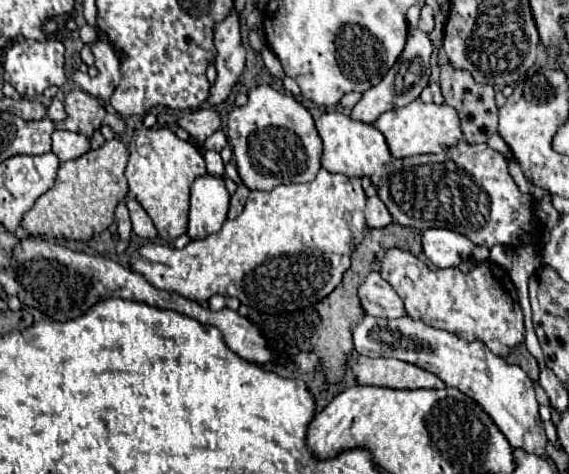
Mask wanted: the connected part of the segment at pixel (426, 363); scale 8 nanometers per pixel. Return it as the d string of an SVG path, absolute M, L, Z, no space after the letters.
M365 315L363 321L353 329L353 343L359 355L395 357L437 375L447 387L457 387L461 393L477 401L513 447L525 449L527 453L535 453L539 457L547 457L547 437L543 431L543 421L539 417L539 403L535 399L533 381L521 367L509 365L505 359L489 353L481 341L467 343L453 337L451 333L433 329L409 317L379 319Z

